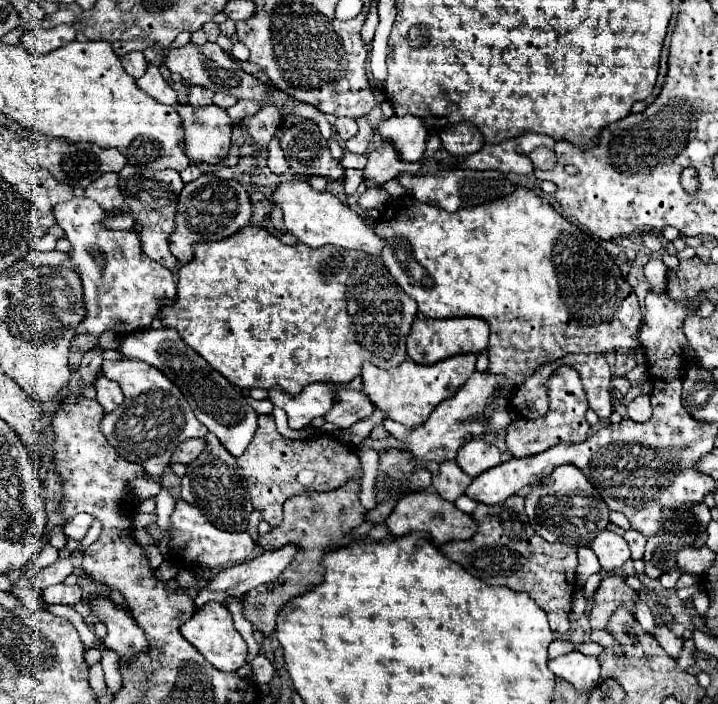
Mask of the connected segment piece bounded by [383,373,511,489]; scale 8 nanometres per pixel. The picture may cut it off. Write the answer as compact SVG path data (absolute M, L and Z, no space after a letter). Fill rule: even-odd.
M473 373L467 383L455 393L455 397L439 403L435 411L429 415L427 423L419 429L407 429L405 425L399 425L391 419L385 419L383 427L405 447L413 453L413 457L419 457L419 469L415 469L415 477L411 477L411 489L423 489L431 485L431 473L425 469L429 461L449 461L455 459L457 449L465 445L469 439L485 435L487 431L501 431L511 423L509 411L505 407L505 399L495 397L495 389L499 387L499 381L503 377L491 377L489 373ZM489 407L489 409L487 409Z

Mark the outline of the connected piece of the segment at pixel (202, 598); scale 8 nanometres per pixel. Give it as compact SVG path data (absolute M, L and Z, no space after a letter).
M289 545L289 547L283 547L279 551L271 551L271 553L263 553L261 557L255 557L253 561L247 561L247 563L241 563L241 565L233 565L233 567L227 567L223 571L219 571L195 597L195 609L201 609L203 605L215 601L215 603L221 603L225 605L227 599L239 599L241 595L249 593L253 587L259 587L259 585L265 585L265 583L271 583L275 581L275 577L287 567L287 563L295 557L297 549L295 545Z

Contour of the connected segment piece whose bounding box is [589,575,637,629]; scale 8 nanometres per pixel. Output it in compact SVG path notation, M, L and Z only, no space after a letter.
M607 575L595 593L595 601L593 601L593 607L589 613L589 625L593 629L605 629L611 613L619 605L625 605L627 609L633 611L635 597L637 597L637 591L627 587L625 577Z

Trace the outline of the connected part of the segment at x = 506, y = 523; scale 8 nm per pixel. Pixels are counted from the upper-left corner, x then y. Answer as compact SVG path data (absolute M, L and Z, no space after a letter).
M515 495L509 497L503 505L477 505L471 517L477 521L477 533L469 541L451 541L447 545L441 545L439 551L451 559L453 563L461 565L465 571L469 571L473 577L483 579L487 585L503 585L513 591L525 591L531 595L531 599L547 613L549 625L555 633L567 633L571 627L569 613L571 613L571 595L575 591L575 569L577 569L577 557L573 545L563 543L547 543L543 541L529 525L525 509L523 509L523 497Z

